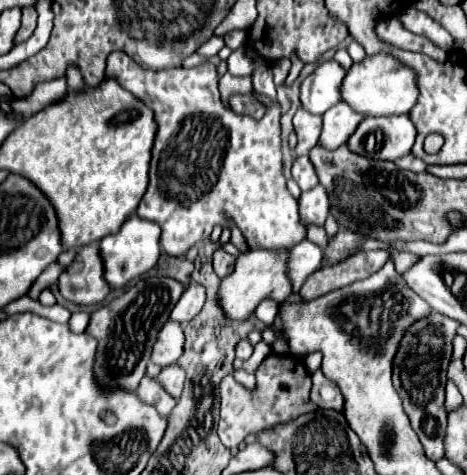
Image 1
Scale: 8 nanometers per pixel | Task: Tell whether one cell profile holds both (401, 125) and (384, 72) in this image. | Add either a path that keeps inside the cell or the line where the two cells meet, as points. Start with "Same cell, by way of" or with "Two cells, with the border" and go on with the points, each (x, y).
Two cells, with the border (364, 117), (370, 118), (377, 116), (394, 116), (409, 113)

